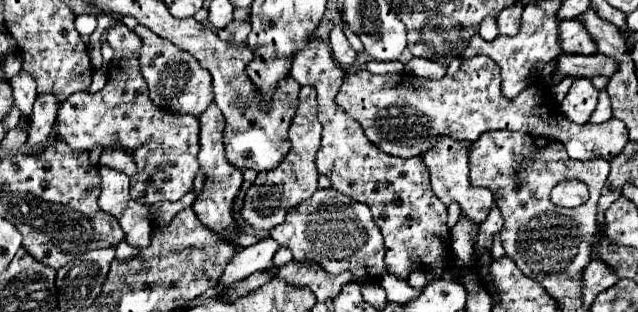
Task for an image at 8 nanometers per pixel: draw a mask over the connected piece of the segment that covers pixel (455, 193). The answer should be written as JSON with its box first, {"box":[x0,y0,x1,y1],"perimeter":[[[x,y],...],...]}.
{"box":[423,138,493,224],"perimeter":[[[439,138],[437,146],[431,148],[425,156],[423,162],[427,164],[431,172],[431,186],[437,198],[449,206],[451,202],[457,202],[461,208],[463,218],[471,220],[473,224],[485,222],[489,210],[493,208],[493,194],[487,188],[473,188],[469,182],[467,174],[467,144],[469,142],[451,142],[451,138]]]}

